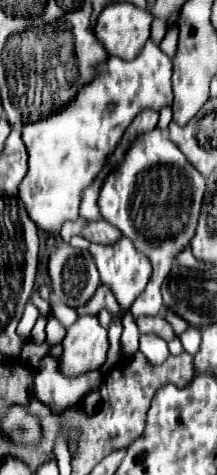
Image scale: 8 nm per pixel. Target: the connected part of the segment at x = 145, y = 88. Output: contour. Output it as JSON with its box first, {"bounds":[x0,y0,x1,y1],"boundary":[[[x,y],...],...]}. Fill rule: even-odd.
{"bounds":[20,40,172,234],"boundary":[[[150,40],[138,58],[130,62],[108,56],[98,76],[80,90],[72,104],[62,106],[44,122],[22,128],[22,140],[28,150],[28,174],[20,182],[20,200],[40,230],[58,234],[66,220],[78,218],[80,192],[100,172],[106,156],[116,148],[134,116],[144,108],[160,110],[172,104],[170,78],[172,60]]]}

